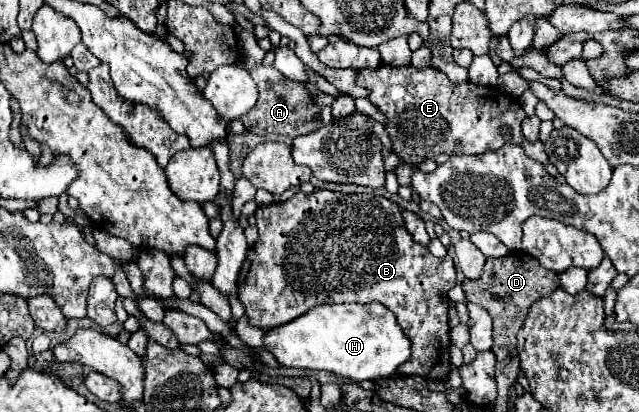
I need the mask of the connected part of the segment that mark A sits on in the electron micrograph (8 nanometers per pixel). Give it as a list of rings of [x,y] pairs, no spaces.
[[[257,65],[257,69],[251,71],[251,77],[257,83],[259,99],[255,107],[241,119],[247,131],[257,133],[257,135],[285,135],[285,137],[295,139],[299,135],[313,133],[315,129],[321,129],[333,123],[331,107],[305,105],[305,93],[307,93],[303,87],[305,83],[291,81],[283,77],[275,67],[263,67],[263,65]]]

